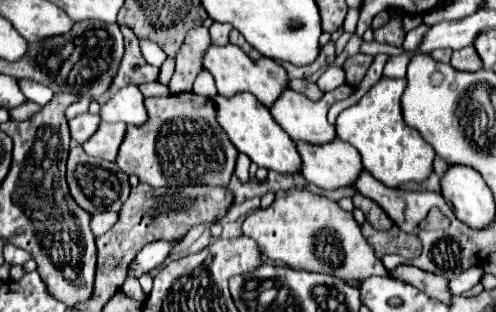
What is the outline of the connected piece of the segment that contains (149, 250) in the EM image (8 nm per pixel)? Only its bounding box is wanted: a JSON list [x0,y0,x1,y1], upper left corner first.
[130,242,174,278]

